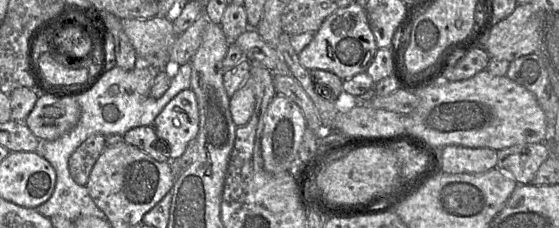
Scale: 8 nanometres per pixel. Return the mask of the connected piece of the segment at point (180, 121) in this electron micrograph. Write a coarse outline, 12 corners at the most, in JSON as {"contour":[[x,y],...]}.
{"contour":[[193,90],[173,97],[152,128],[181,157],[199,131]]}

